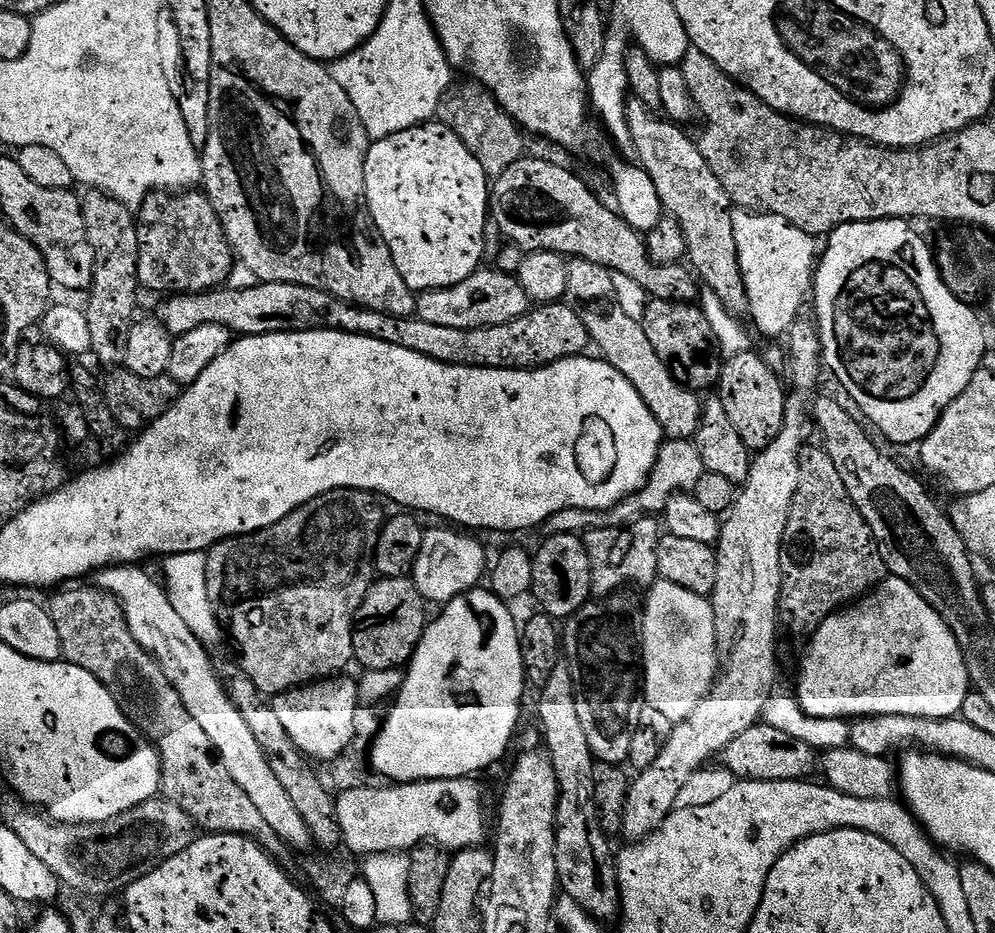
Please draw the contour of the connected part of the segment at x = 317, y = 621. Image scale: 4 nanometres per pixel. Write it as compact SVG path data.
M339 488L337 492L328 492L303 504L298 510L294 510L282 522L274 522L274 526L266 526L262 530L252 532L248 536L234 536L230 540L222 540L213 548L207 549L208 569L206 570L206 582L210 602L214 606L214 614L221 625L232 635L234 643L240 647L238 663L243 668L250 682L258 686L258 690L265 698L281 696L283 692L289 692L292 688L302 688L305 684L313 683L321 678L332 678L349 663L353 663L352 655L352 627L356 621L358 610L366 598L366 594L372 588L377 579L376 571L376 547L380 532L384 529L386 512L380 509L381 501L373 493L363 492L357 488Z

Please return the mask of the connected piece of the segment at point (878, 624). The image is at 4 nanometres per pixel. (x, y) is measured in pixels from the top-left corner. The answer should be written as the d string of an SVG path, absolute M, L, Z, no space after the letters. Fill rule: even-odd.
M881 580L866 598L827 616L811 633L810 640L812 645L800 664L800 677L794 689L796 701L808 716L822 719L894 715L950 719L960 716L962 702L966 702L970 691L968 663L950 626L946 626L931 604L906 581Z

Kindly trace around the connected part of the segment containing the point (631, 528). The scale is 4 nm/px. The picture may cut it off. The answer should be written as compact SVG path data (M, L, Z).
M641 518L624 528L594 529L583 533L582 539L592 567L593 597L611 596L613 592L629 586L636 590L647 590L656 583L658 542L662 528L654 521L656 520L652 518Z

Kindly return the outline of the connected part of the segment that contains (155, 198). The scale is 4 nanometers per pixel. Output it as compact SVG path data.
M154 190L144 200L144 207L139 209L138 224L140 231L140 264L137 266L139 283L149 288L152 292L164 292L163 294L191 294L194 292L211 292L227 285L231 278L232 267L234 265L234 253L218 214L210 202L210 198L200 190L180 190L173 194L168 190Z

